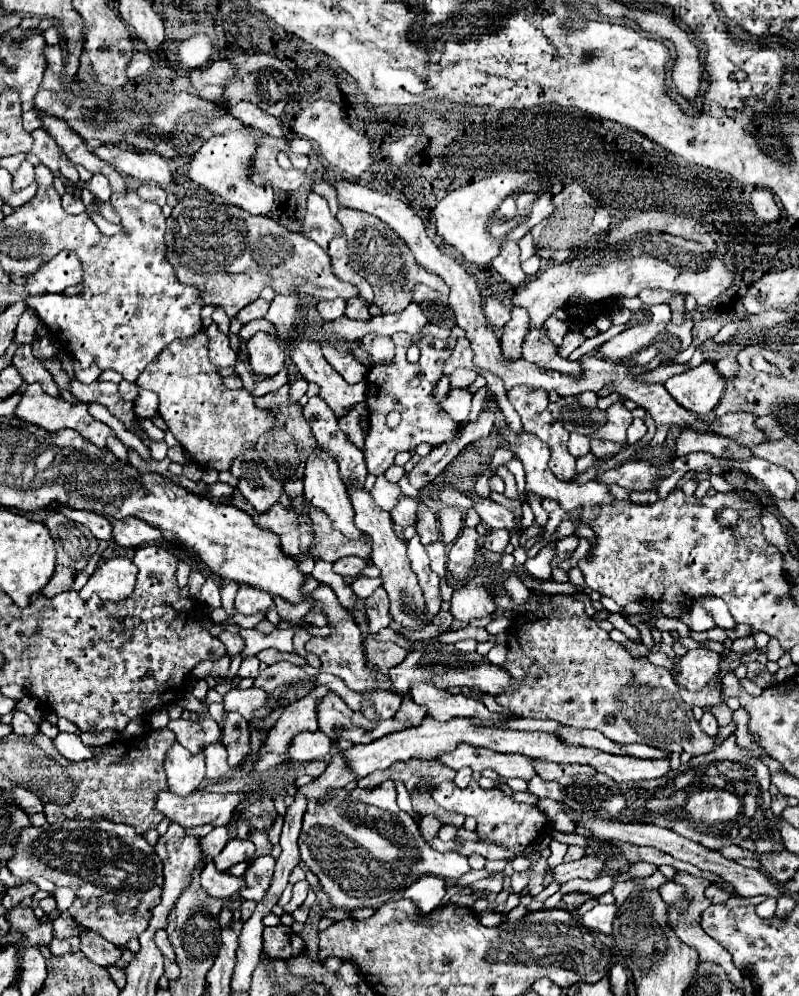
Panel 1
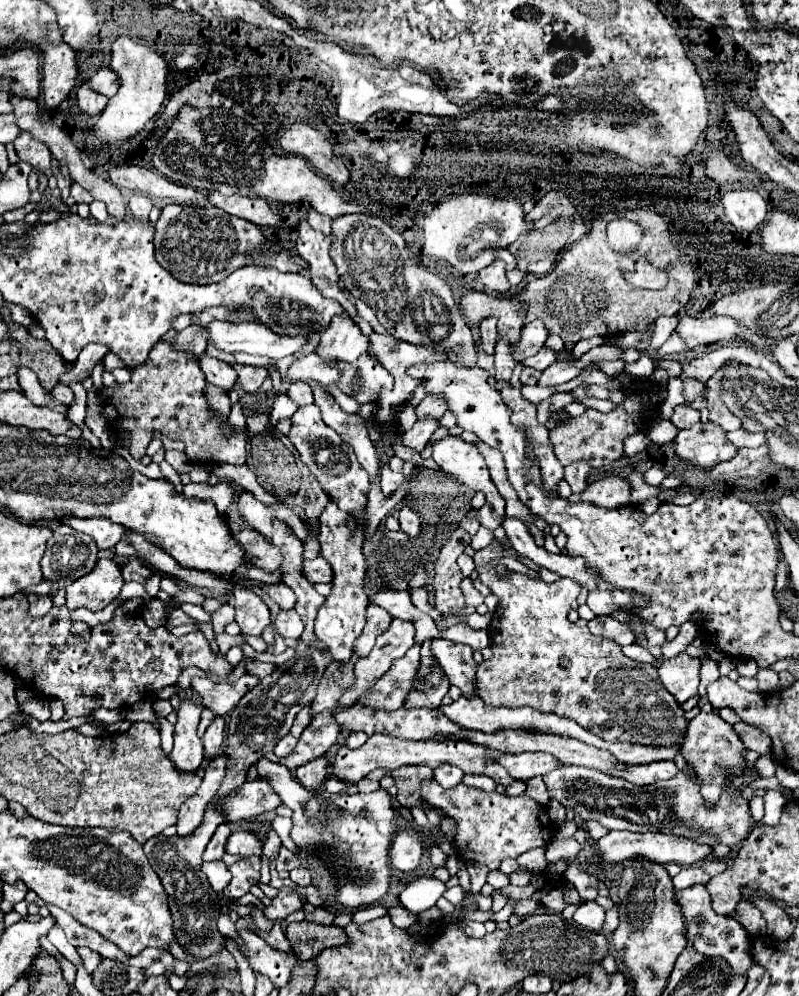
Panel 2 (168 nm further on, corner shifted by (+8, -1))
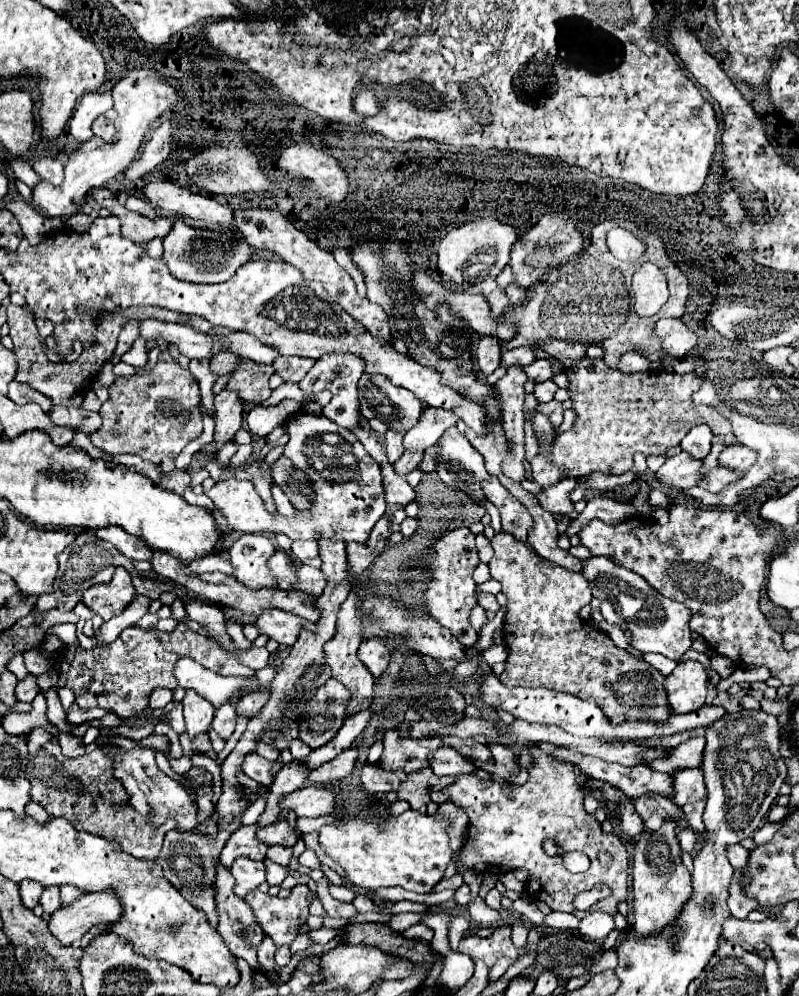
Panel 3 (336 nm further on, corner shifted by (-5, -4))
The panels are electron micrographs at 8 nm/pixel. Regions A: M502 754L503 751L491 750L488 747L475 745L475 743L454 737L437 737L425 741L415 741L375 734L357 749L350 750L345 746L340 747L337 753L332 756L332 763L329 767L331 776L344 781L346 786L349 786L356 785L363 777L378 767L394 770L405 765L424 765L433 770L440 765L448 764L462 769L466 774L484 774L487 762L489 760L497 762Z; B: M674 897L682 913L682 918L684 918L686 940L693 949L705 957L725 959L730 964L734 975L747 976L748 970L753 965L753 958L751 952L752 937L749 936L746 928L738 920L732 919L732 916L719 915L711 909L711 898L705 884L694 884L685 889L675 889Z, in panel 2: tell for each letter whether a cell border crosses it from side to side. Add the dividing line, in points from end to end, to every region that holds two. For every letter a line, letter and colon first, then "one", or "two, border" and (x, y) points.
A: one
B: one

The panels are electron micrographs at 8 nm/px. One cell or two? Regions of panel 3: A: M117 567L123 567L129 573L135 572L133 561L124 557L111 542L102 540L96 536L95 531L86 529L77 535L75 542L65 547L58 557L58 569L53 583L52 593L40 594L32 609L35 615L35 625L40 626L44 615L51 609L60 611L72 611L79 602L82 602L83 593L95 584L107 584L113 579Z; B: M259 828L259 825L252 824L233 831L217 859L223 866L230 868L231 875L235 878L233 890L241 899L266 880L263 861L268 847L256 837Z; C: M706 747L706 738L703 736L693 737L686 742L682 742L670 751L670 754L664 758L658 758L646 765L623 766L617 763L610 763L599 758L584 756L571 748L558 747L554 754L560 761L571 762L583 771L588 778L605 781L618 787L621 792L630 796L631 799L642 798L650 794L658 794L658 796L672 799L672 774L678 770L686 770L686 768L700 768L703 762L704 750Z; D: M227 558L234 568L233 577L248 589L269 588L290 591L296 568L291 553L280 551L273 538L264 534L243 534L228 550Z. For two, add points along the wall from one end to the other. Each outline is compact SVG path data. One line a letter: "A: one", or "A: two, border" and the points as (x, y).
A: one
B: two, border (262, 861), (245, 855), (239, 855), (230, 867)
C: two, border (645, 765), (658, 771), (671, 775)
D: two, border (276, 547), (266, 561), (266, 565), (278, 587)

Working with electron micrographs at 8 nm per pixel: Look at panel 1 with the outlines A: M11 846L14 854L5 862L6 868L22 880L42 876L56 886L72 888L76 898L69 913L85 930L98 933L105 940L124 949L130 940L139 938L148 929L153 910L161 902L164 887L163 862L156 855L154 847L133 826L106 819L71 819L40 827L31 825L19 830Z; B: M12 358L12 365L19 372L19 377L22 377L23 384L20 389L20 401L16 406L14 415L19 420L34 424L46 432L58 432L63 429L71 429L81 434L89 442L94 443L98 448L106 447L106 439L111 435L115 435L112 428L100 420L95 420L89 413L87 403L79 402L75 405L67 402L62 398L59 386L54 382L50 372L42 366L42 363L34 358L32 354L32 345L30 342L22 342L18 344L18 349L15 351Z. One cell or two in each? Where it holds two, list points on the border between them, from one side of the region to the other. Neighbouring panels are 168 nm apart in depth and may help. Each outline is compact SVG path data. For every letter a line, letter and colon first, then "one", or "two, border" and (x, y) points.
A: one
B: two, border (23, 383), (36, 382), (52, 397), (60, 397)

